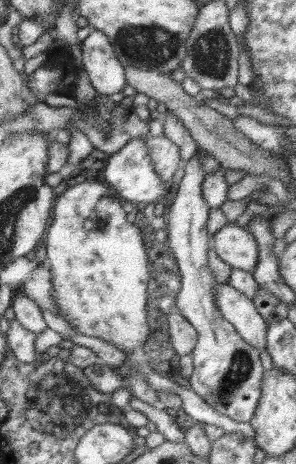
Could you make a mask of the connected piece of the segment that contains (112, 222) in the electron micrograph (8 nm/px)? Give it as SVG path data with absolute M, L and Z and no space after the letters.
M80 182L75 186L69 187L54 204L54 213L52 216L52 224L46 234L46 264L52 271L52 288L53 297L55 303L61 312L63 312L63 318L73 326L79 334L85 334L88 336L94 336L94 338L102 338L114 344L118 350L122 350L124 354L136 354L141 353L144 343L148 338L150 327L146 320L146 302L148 302L148 294L146 294L146 286L148 286L148 255L144 246L141 229L132 223L128 218L129 216L124 211L121 198L118 198L118 194L110 189L105 182Z

